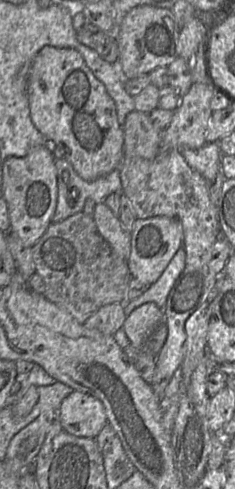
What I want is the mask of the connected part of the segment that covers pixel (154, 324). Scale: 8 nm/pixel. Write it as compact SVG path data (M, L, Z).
M145 303L135 309L123 325L126 335L135 347L143 347L156 328L165 321L164 311L155 303Z

